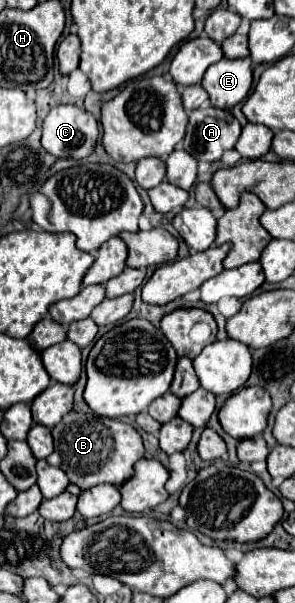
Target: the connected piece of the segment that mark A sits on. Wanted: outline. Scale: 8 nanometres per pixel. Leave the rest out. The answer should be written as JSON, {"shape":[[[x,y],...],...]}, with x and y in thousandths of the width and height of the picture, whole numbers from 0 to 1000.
{"shape":[[[675,177],[641,191],[620,247],[668,267],[742,267],[756,250],[790,247],[817,224],[810,201],[756,181]]]}

